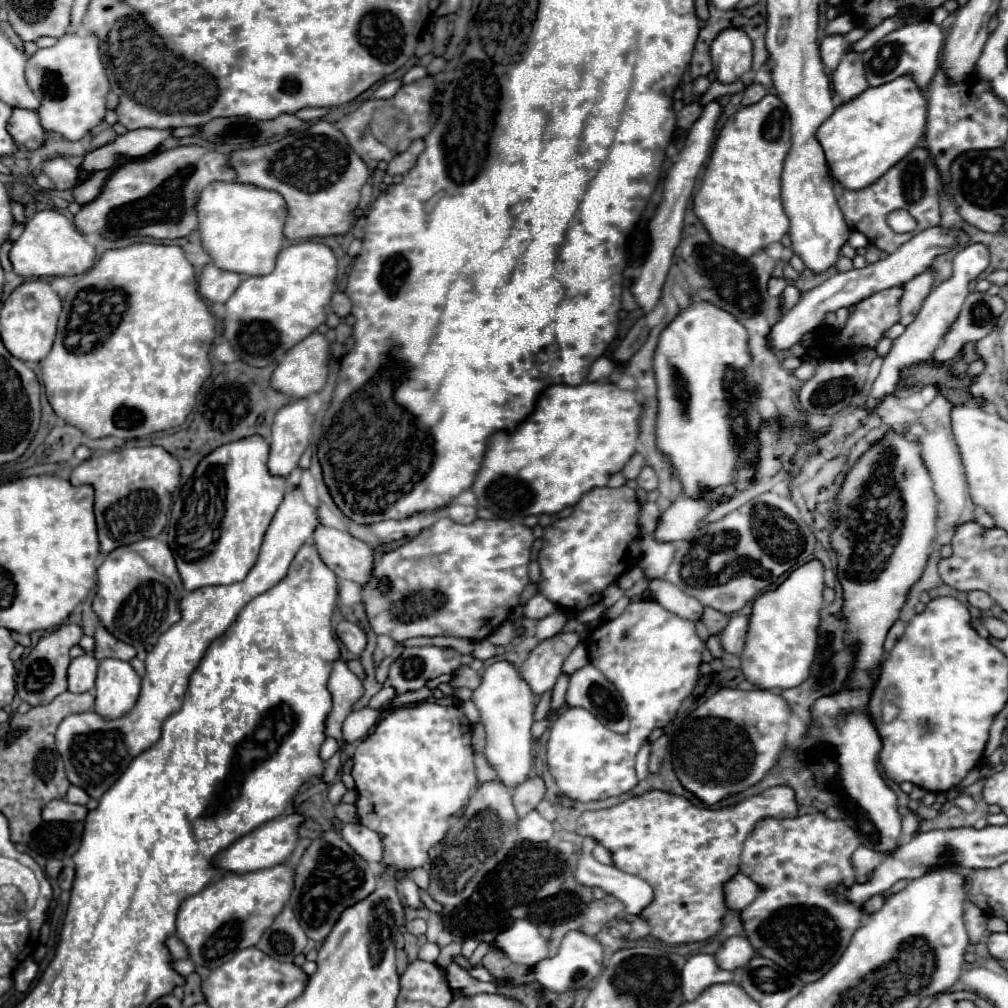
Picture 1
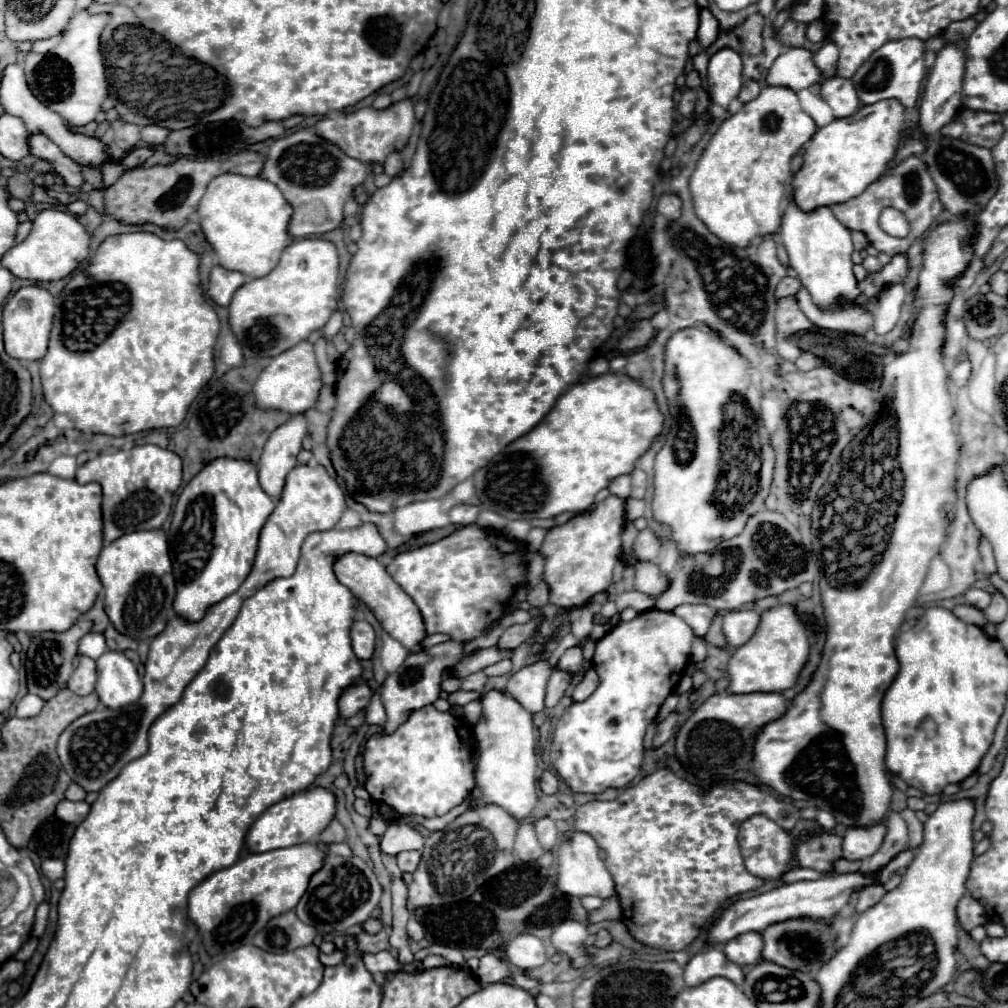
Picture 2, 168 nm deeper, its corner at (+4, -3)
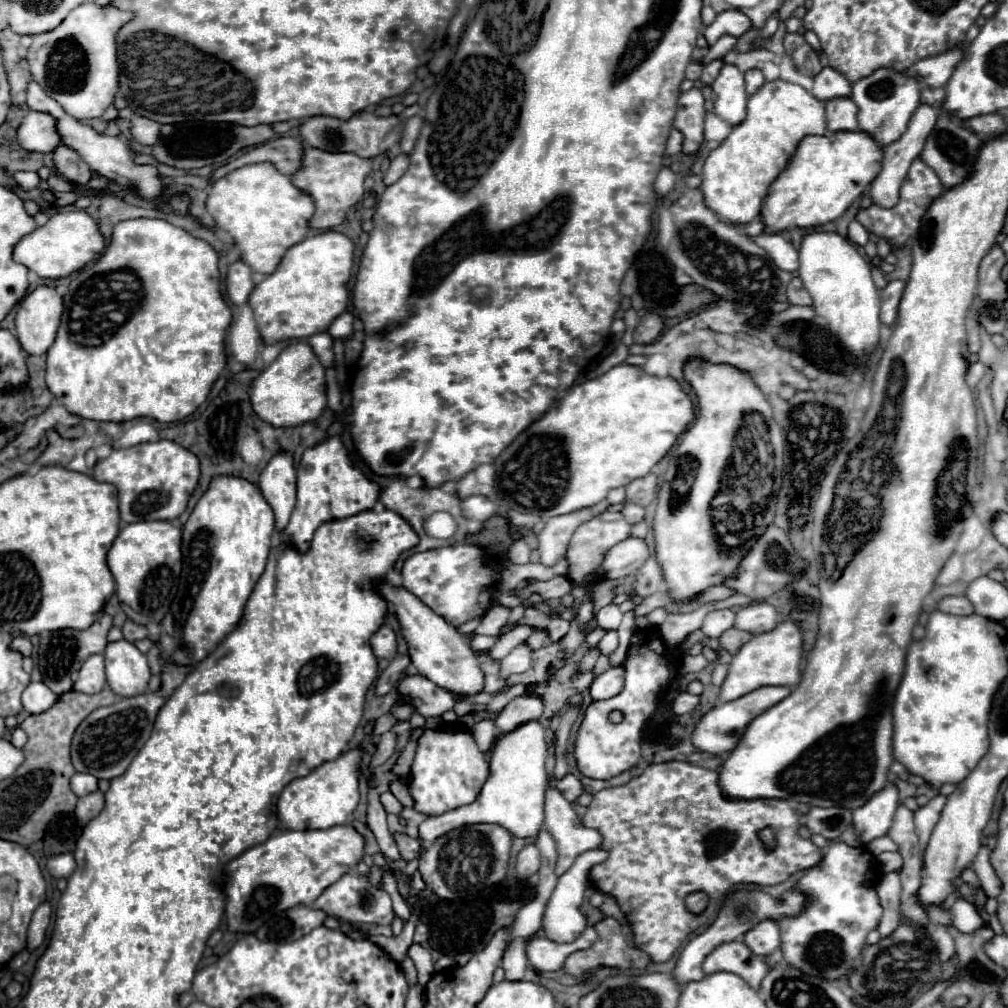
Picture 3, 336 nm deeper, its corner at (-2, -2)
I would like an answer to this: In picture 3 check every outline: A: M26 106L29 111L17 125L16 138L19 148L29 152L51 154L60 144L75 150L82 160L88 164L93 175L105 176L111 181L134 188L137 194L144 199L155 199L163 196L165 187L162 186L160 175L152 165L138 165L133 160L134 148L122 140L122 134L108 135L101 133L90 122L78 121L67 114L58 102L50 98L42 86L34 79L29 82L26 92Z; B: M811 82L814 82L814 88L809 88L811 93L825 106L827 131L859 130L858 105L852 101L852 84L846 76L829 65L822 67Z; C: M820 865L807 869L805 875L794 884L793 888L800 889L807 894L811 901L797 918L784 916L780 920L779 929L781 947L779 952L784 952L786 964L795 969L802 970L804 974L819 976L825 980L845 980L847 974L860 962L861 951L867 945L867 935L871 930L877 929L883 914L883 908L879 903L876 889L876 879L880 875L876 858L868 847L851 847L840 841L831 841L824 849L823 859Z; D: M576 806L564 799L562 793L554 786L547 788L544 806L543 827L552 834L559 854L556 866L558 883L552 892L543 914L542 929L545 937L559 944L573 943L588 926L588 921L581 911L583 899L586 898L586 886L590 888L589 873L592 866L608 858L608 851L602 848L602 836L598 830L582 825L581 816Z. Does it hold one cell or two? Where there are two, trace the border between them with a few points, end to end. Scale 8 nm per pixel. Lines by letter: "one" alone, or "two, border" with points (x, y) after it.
A: two, border (29, 111), (34, 110), (47, 113), (54, 121), (54, 126), (61, 143)
B: two, border (850, 97), (838, 96), (823, 101)
C: one
D: two, border (600, 847), (580, 853), (559, 877)

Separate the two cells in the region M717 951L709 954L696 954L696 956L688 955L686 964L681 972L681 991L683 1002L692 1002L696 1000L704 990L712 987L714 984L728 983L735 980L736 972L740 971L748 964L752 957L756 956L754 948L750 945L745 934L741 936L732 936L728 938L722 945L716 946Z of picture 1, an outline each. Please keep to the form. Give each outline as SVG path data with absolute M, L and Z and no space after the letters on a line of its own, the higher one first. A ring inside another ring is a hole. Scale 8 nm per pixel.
M745 934L732 936L715 949L718 952L714 951L712 955L714 955L717 967L729 972L740 971L749 960L752 960L752 957L757 955Z
M688 955L681 972L681 991L683 1002L696 1000L704 990L714 984L733 982L736 972L724 971L717 967L714 955Z

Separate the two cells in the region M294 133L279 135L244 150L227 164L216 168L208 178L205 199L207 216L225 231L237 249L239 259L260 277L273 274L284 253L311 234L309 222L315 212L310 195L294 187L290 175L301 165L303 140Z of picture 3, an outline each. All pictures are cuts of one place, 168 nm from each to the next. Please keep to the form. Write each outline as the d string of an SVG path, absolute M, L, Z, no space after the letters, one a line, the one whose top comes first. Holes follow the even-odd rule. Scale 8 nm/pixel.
M294 133L279 135L263 144L244 150L227 164L216 168L208 178L208 184L216 182L219 178L230 174L242 166L269 162L276 167L278 172L290 177L301 165L301 154L304 149L303 140Z
M269 162L242 166L230 174L219 178L216 182L209 184L205 199L207 216L212 216L213 224L221 231L225 231L237 249L239 259L250 266L253 273L260 277L273 274L280 264L284 253L302 242L307 235L311 234L309 222L315 212L315 204L310 195L294 187L288 176L281 174L276 167Z

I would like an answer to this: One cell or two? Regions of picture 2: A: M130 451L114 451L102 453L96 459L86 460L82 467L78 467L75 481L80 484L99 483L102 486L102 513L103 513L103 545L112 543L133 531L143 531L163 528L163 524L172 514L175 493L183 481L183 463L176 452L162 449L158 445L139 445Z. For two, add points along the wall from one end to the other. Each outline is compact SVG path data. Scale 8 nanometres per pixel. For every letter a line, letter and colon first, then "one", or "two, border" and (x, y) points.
A: one

